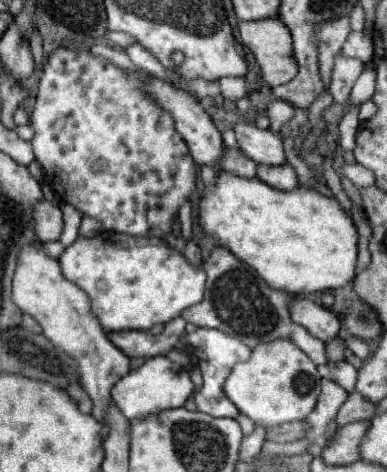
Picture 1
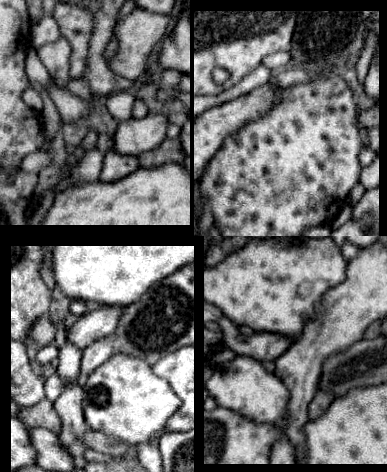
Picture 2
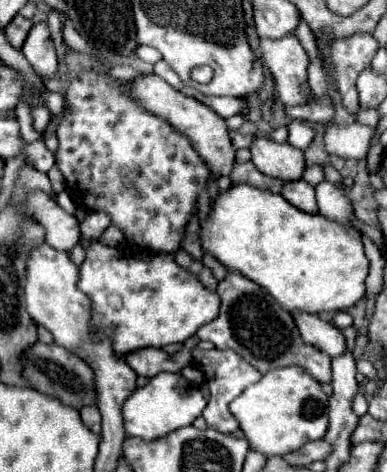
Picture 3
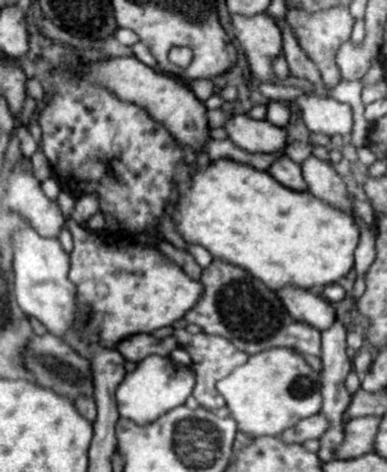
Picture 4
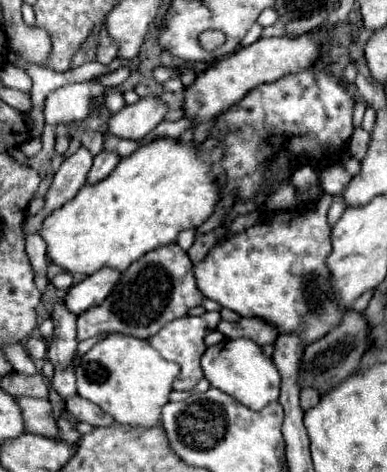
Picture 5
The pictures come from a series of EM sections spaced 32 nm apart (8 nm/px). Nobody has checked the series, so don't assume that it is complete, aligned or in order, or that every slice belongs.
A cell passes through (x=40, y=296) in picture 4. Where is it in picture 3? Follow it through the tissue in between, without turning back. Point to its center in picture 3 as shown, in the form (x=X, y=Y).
(x=53, y=301)

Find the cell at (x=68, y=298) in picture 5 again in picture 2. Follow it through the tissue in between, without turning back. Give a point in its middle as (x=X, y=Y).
(x=98, y=324)

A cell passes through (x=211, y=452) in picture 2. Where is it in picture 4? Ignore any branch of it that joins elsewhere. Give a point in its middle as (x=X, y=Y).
(x=186, y=449)

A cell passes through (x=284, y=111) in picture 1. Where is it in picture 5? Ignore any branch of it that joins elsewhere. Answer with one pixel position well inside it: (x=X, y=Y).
(x=113, y=101)

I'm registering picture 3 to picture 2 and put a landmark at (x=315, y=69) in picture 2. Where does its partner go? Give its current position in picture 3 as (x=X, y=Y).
(x=108, y=59)

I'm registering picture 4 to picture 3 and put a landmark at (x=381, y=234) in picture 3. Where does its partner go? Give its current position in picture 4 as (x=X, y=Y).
(x=370, y=206)

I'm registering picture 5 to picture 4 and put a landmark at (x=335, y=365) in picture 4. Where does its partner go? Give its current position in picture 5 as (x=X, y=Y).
(x=63, y=350)

